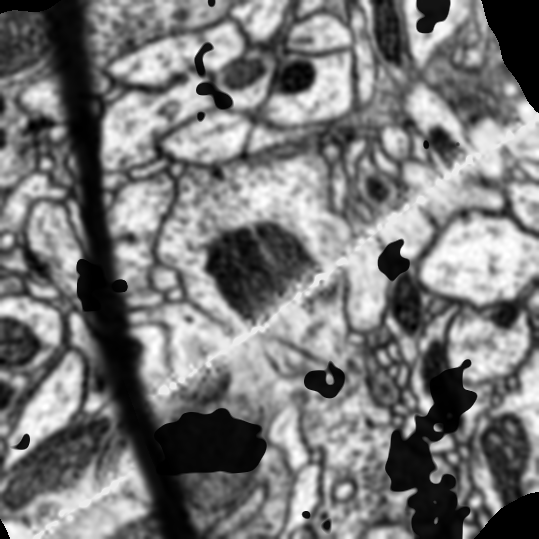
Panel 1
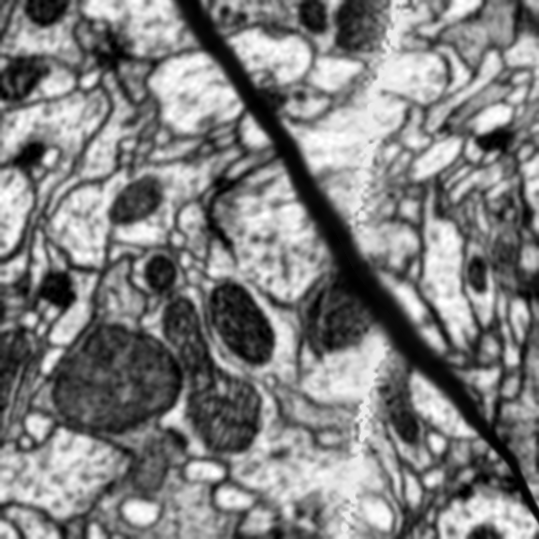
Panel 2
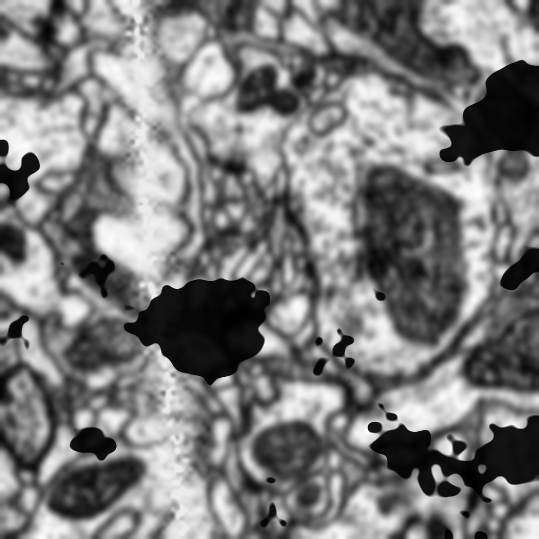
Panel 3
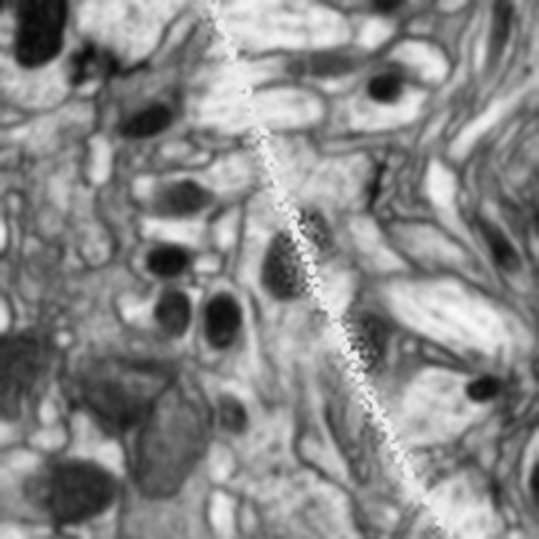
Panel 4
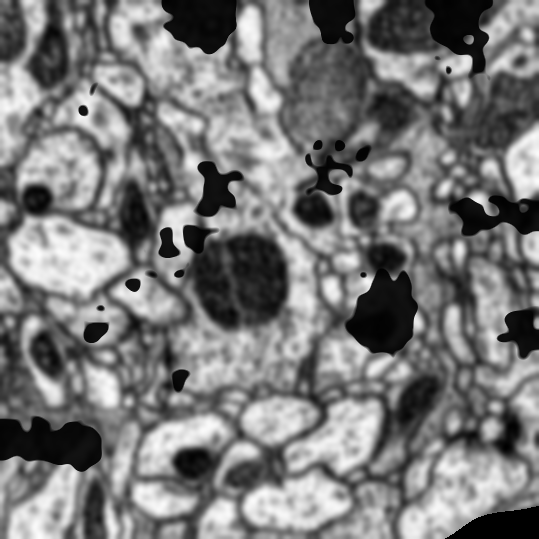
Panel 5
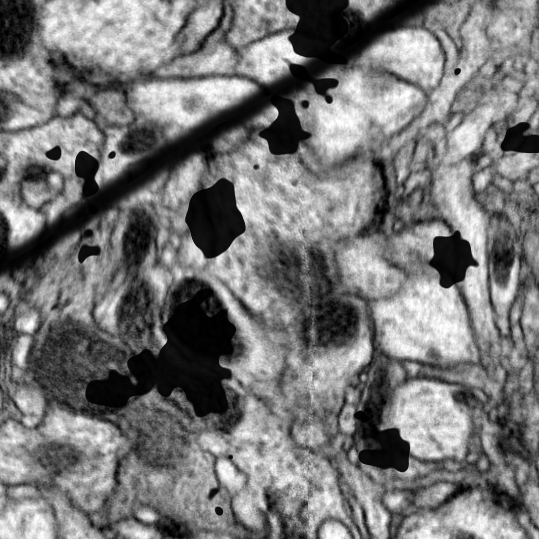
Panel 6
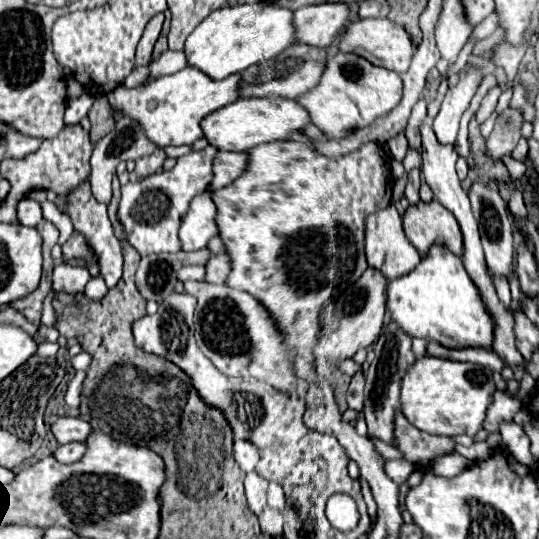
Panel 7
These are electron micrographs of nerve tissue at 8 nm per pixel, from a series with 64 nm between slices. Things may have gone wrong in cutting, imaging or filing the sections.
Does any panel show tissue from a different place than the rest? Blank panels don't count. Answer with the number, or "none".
3

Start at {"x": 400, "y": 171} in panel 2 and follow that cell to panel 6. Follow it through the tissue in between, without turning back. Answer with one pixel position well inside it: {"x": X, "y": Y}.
{"x": 423, "y": 154}

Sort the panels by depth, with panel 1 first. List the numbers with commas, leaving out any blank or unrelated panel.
1, 5, 4, 7, 6, 2

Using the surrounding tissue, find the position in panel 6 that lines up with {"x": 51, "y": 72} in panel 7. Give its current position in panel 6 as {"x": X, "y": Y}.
{"x": 40, "y": 53}

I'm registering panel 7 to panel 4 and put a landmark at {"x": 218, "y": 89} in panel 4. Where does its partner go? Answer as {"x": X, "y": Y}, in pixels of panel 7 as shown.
{"x": 176, "y": 100}

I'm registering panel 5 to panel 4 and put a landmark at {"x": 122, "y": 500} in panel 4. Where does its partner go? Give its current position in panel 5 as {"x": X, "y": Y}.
{"x": 364, "y": 23}

